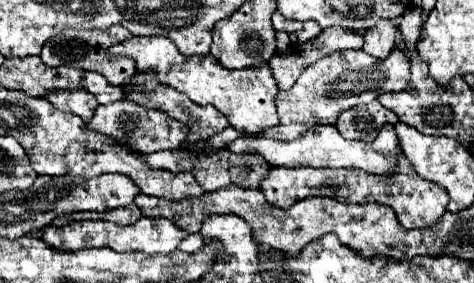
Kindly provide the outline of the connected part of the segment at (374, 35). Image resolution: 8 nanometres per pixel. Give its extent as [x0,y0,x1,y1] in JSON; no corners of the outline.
[363,19,397,59]

